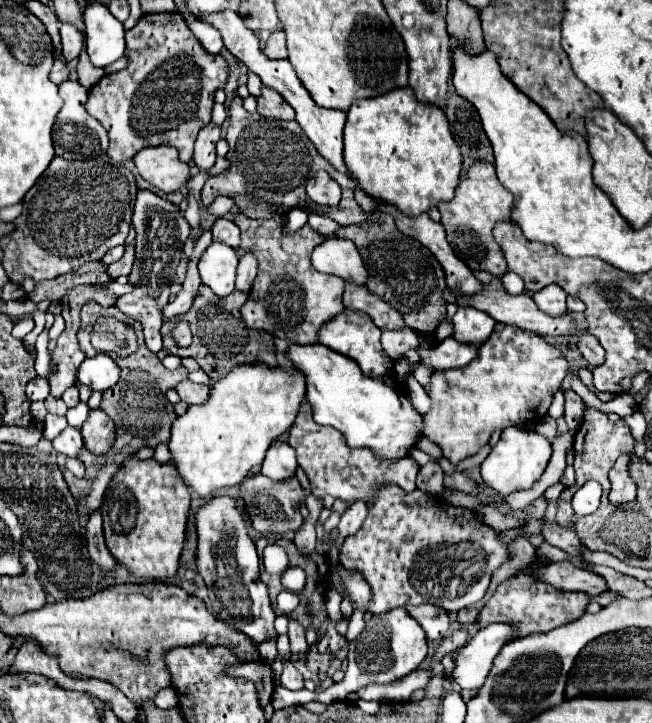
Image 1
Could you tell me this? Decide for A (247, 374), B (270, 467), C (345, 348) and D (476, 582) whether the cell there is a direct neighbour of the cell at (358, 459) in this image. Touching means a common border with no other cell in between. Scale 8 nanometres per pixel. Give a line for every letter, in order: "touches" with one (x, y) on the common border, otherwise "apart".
A: touches (297, 415)
B: touches (294, 451)
C: apart
D: touches (393, 484)

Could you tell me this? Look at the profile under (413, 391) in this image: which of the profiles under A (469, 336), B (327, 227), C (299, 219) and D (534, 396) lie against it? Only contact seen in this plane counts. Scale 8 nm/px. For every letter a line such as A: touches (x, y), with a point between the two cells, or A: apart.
A: apart
B: apart
C: apart
D: touches (430, 400)

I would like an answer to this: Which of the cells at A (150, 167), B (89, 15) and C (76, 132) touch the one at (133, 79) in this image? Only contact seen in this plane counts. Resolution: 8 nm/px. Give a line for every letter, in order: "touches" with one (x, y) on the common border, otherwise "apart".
A: touches (159, 145)
B: touches (125, 43)
C: touches (98, 121)

